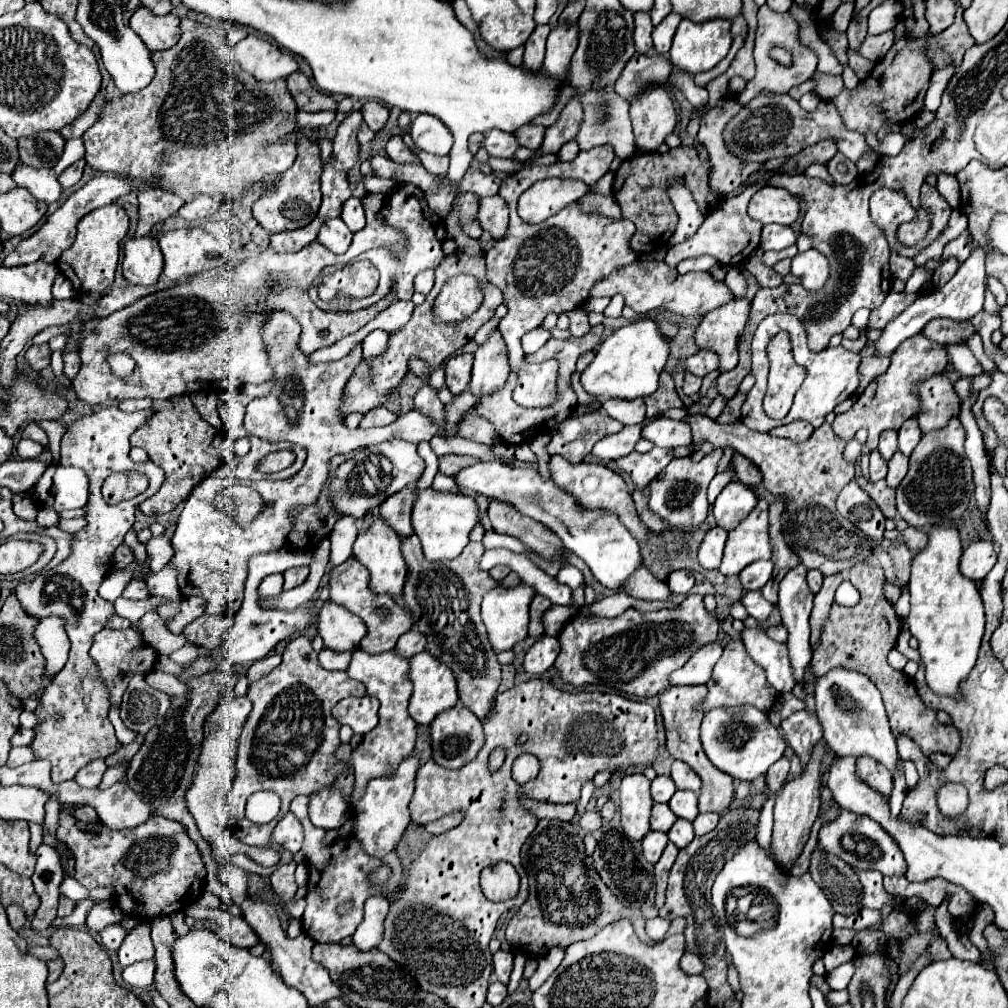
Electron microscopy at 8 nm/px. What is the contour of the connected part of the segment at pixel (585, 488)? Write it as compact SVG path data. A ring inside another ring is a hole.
M553 455L551 461L549 461L549 469L551 469L551 479L563 487L565 491L569 491L571 495L575 495L579 499L579 503L583 507L589 507L589 509L595 509L595 507L607 507L609 511L613 511L621 521L623 525L631 531L631 535L637 539L637 541L645 541L647 539L647 527L641 523L641 519L637 517L637 511L635 511L635 503L627 491L627 485L623 481L623 477L611 469L607 469L605 465L599 465L599 463L579 463L579 465L573 465L569 461L565 461L563 457L559 455Z

